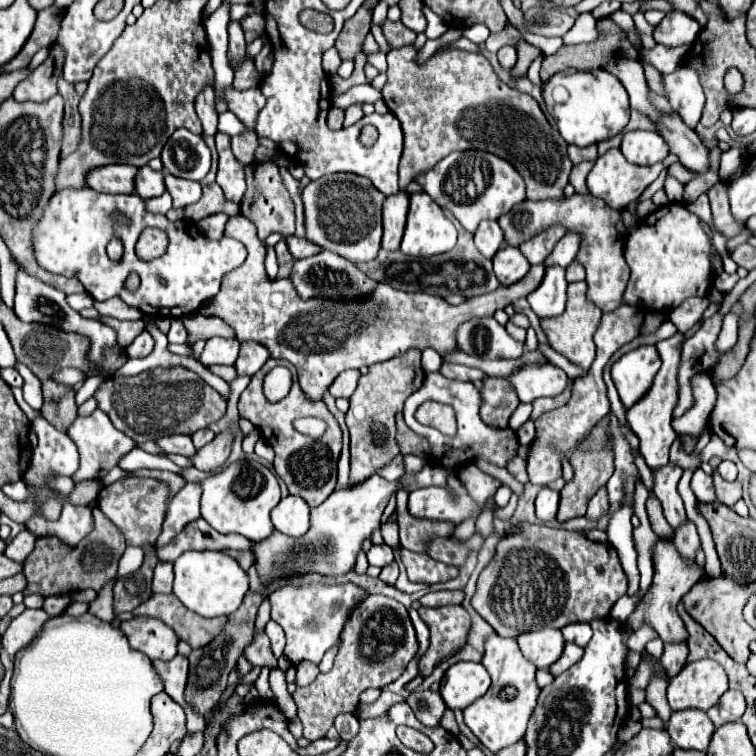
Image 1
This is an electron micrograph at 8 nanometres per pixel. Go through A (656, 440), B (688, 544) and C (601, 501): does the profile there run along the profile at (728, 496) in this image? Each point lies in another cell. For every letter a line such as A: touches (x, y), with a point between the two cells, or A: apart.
A: apart
B: apart
C: apart

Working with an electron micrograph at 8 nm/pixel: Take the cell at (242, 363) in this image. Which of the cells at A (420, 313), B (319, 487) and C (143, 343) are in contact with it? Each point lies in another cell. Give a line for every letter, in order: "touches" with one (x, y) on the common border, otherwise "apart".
A: touches (259, 344)
B: touches (261, 367)
C: apart

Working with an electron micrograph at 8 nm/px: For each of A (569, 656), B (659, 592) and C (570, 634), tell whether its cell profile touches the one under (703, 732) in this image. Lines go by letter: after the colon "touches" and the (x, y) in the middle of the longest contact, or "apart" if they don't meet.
A: apart
B: apart
C: apart

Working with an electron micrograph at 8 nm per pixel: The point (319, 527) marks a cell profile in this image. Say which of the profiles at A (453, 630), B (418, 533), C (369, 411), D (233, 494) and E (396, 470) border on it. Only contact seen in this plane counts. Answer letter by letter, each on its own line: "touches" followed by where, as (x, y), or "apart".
A: apart
B: touches (401, 489)
C: touches (363, 481)
D: touches (264, 538)
E: touches (389, 480)

